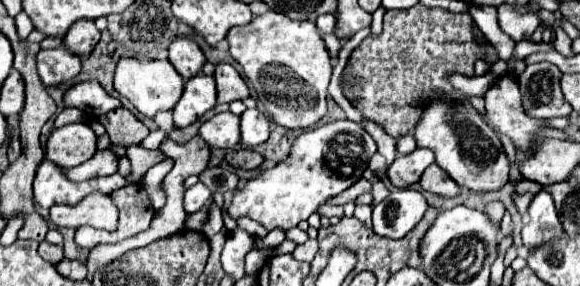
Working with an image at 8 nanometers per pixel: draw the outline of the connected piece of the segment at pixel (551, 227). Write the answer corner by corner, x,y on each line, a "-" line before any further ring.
542,188
528,206
528,220
522,228
522,240
526,234
524,246
540,246
540,242
548,242
564,234
558,212
554,208
552,196

